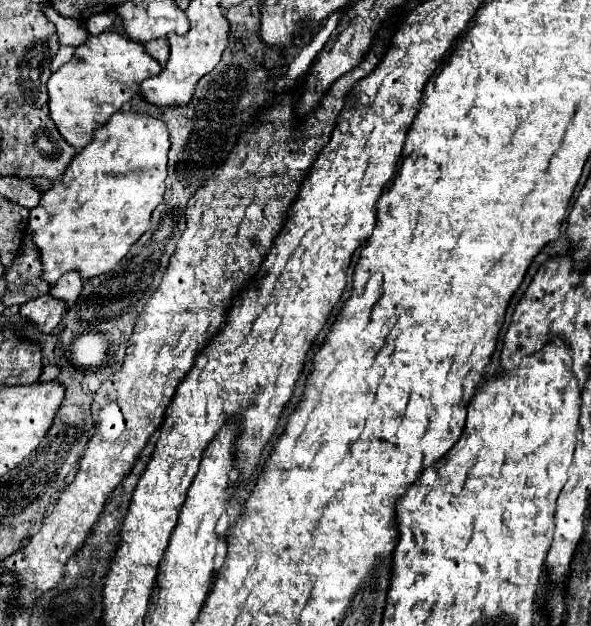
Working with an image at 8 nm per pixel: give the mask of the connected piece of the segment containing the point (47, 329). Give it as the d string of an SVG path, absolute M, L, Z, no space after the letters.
M49 293L31 299L19 307L19 315L31 321L41 333L51 333L63 319L63 313L65 313L63 301L51 297Z

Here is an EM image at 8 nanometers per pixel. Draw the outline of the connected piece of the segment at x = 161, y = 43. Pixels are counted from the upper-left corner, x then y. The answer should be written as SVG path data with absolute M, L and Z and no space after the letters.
M161 37L161 39L153 39L145 45L147 53L151 57L155 57L155 61L159 61L159 65L165 65L167 63L167 57L169 57L169 41L167 37Z

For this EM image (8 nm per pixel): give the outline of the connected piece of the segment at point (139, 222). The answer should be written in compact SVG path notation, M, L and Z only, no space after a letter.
M119 111L111 117L111 121L107 121L107 125L95 129L95 137L83 147L81 153L73 157L57 185L53 185L51 191L43 193L39 205L31 209L29 233L33 245L41 253L43 281L55 285L55 281L67 271L79 271L81 279L87 281L115 269L115 265L127 255L131 245L151 227L151 213L161 203L165 193L167 151L167 127L163 121L153 117Z

